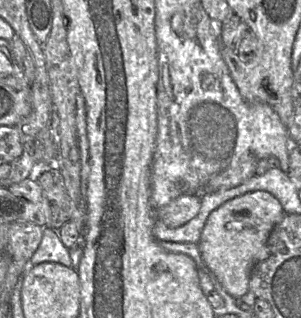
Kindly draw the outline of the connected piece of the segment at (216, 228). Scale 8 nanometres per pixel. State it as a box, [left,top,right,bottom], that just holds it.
[198,191,285,297]

